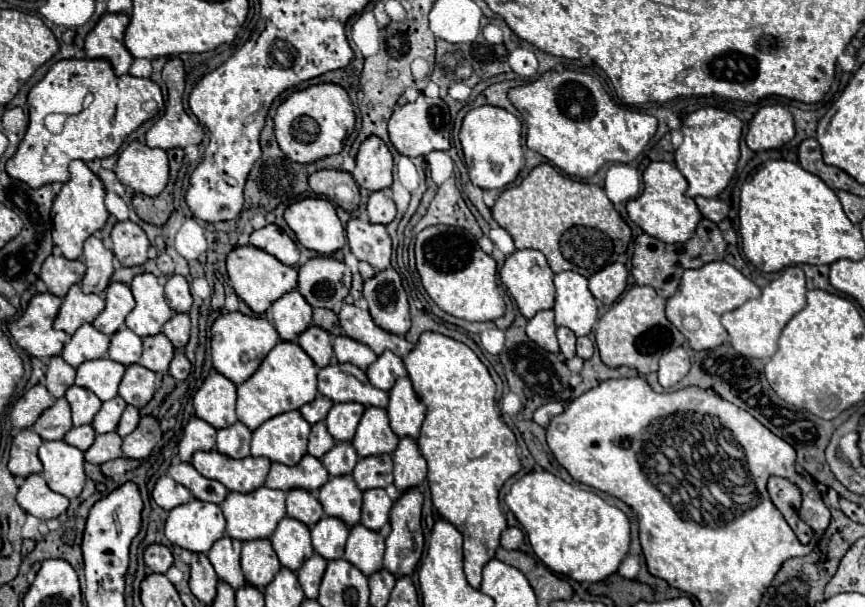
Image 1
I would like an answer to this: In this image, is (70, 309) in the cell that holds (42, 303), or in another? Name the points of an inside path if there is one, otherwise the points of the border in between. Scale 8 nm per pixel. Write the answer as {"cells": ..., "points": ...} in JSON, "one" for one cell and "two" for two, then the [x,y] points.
{"cells":"two","points":[[62,299],[62,304],[53,322],[53,326],[57,330],[66,332],[70,337]]}

